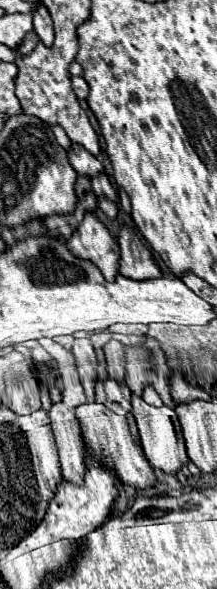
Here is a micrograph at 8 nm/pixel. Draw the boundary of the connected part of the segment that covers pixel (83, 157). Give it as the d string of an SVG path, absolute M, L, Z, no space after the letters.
M73 144L71 150L69 150L69 160L71 160L71 166L81 174L81 176L97 176L101 174L103 170L103 164L97 156L93 156L91 152L87 152L83 146L79 144Z

